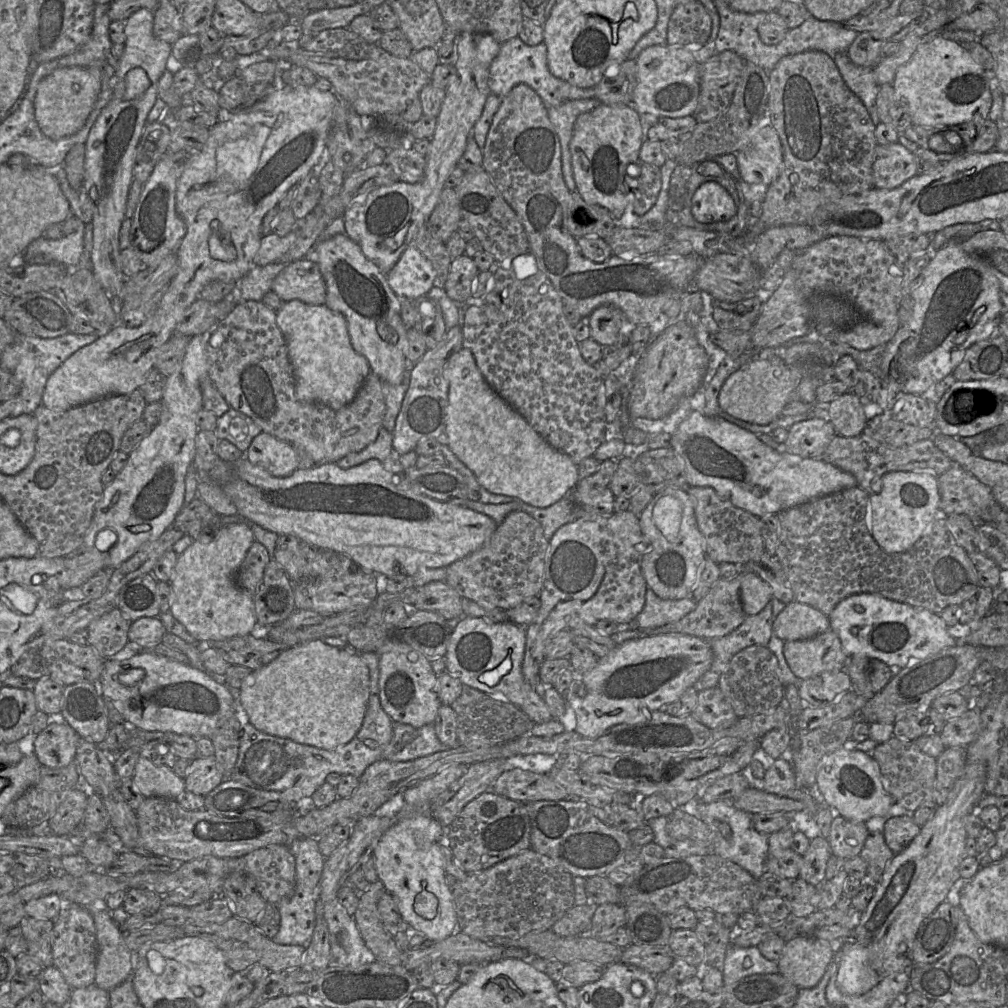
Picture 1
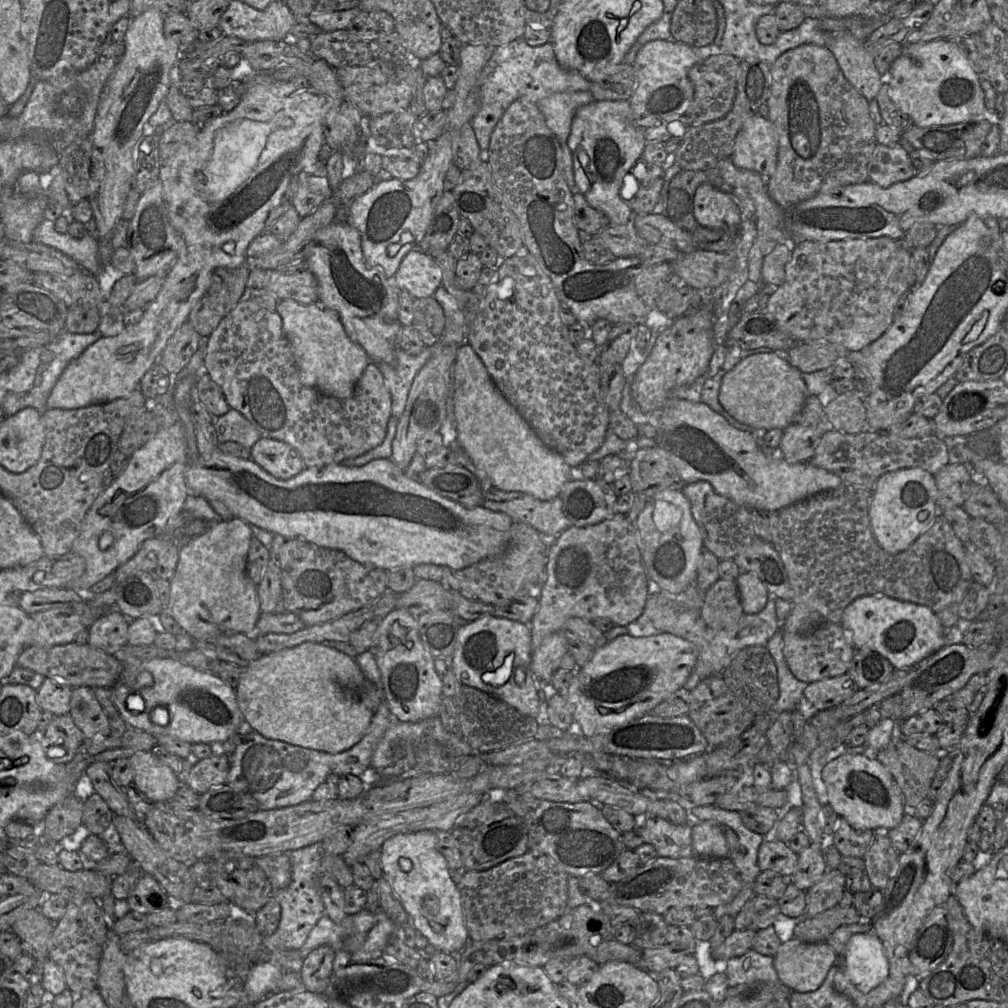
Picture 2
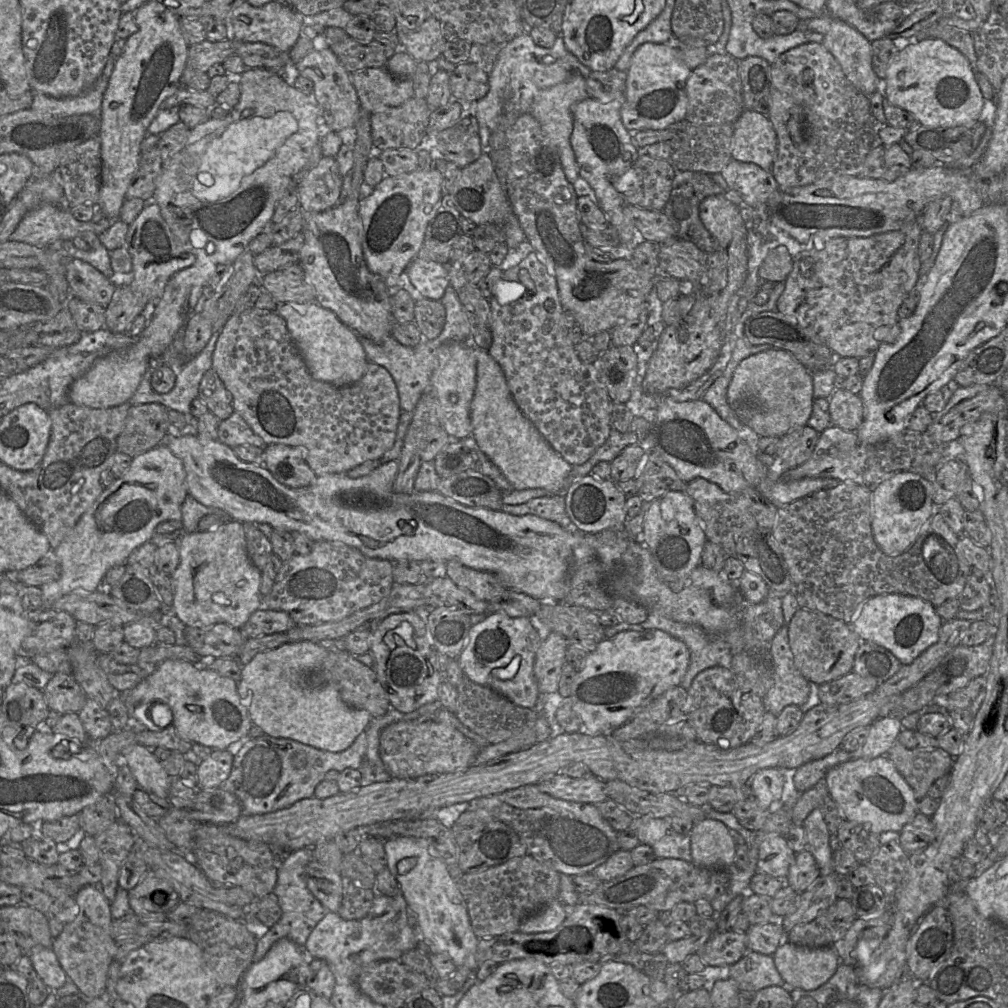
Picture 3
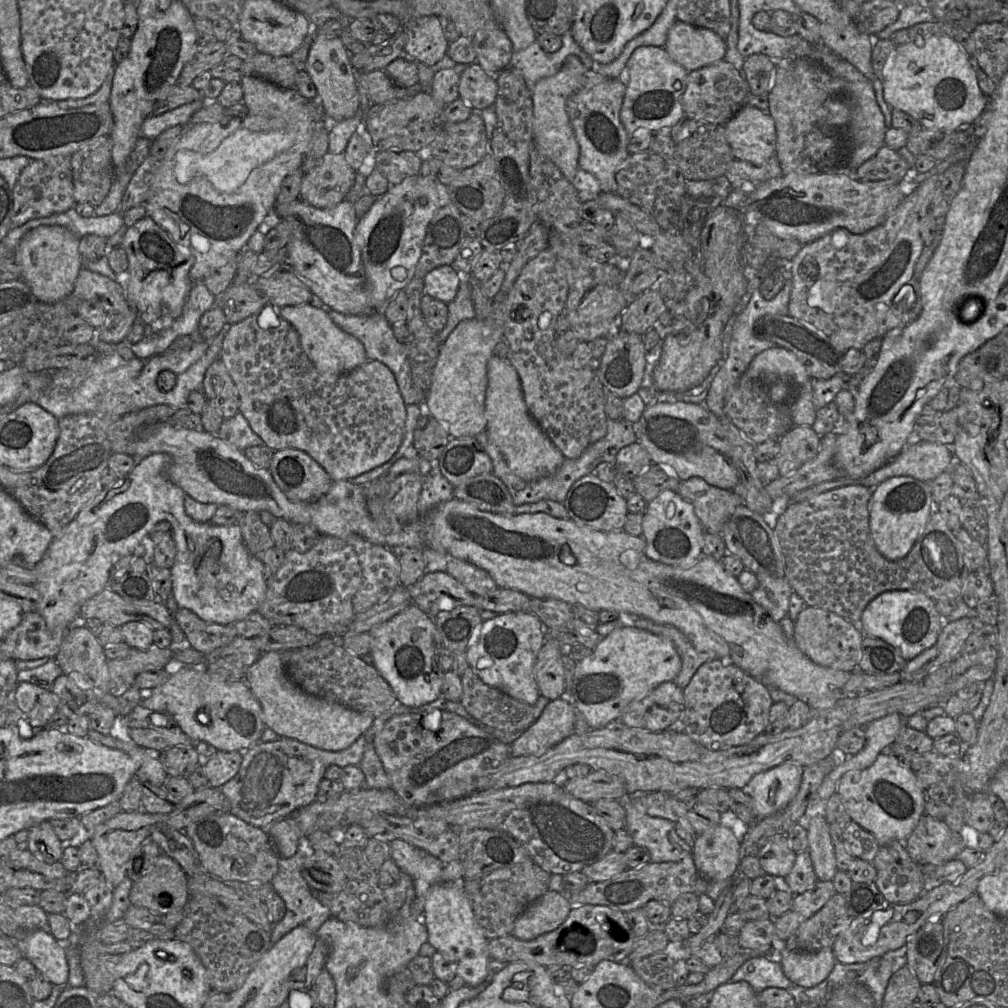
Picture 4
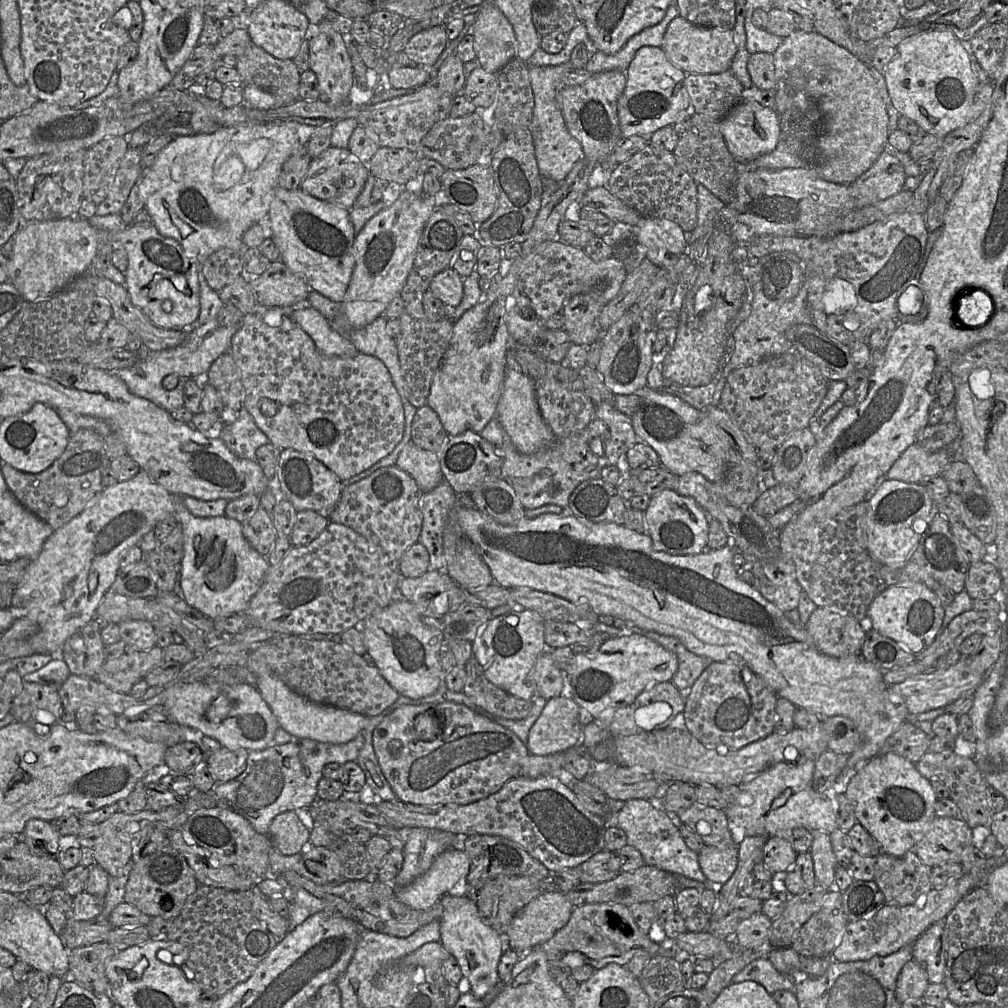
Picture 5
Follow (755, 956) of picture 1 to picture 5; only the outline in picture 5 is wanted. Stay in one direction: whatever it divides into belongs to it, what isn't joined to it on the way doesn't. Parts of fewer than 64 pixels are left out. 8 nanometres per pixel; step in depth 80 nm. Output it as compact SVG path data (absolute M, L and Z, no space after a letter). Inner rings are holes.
M760 958L746 965L732 978L732 983L754 981L761 984L771 995L779 990L794 991L794 980L780 973L768 958Z

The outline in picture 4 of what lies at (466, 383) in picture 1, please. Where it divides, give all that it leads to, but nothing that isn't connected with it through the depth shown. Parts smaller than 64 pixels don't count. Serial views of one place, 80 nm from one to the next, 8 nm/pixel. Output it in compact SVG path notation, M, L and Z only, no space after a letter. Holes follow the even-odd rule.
M493 355L487 363L487 378L485 431L489 441L498 447L511 471L523 480L554 474L565 457L530 415L515 368L507 359Z

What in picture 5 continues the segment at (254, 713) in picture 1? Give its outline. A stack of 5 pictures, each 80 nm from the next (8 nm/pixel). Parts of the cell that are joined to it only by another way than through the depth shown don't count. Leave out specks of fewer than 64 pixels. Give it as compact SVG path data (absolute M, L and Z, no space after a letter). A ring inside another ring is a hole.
M272 673L258 674L256 689L268 704L279 727L299 738L324 743L344 744L352 740L368 724L369 717L327 704L312 702L291 690Z

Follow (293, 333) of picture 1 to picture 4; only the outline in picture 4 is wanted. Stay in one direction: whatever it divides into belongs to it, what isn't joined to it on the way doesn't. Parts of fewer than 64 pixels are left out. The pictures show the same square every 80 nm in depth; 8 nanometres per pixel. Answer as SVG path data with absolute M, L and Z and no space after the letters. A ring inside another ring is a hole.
M306 303L299 306L285 306L280 308L279 312L295 328L303 351L320 373L343 375L368 360L363 344L337 326L330 318L326 307Z

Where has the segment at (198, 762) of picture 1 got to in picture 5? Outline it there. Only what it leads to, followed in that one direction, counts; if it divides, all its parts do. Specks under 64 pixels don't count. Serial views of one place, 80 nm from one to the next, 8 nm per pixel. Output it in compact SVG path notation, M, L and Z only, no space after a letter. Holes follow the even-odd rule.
M222 747L208 756L205 765L217 783L224 783L238 777L246 768L249 751L238 749L230 751Z

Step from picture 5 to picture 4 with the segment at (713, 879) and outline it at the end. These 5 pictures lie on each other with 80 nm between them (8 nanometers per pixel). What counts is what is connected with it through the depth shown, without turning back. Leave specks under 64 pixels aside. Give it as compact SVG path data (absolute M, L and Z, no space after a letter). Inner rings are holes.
M710 827L697 835L692 848L697 871L710 881L734 878L739 871L740 845L728 827Z

